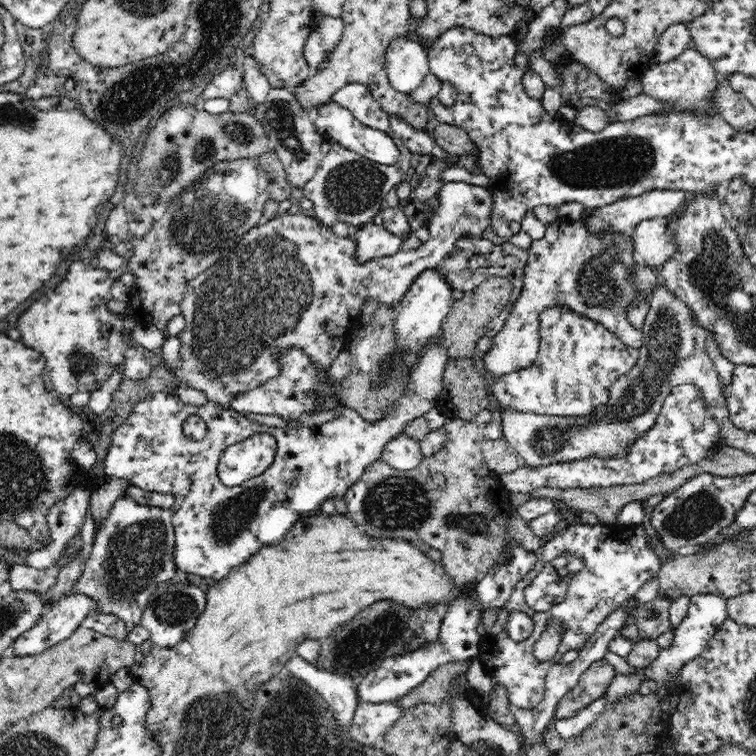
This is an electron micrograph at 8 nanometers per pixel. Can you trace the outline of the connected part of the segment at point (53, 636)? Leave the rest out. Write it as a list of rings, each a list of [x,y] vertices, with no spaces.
[[[80,593],[66,595],[58,599],[56,604],[52,604],[50,608],[44,610],[30,630],[26,630],[26,632],[23,632],[14,640],[7,654],[12,657],[41,654],[43,650],[58,644],[58,642],[62,642],[62,640],[66,640],[76,628],[81,626],[81,622],[92,613],[93,608],[92,597],[81,595]]]

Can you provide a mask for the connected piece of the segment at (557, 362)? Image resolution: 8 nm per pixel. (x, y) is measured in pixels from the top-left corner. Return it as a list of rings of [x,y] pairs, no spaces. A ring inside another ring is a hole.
[[[550,305],[549,311],[540,314],[540,348],[537,359],[526,368],[497,377],[490,385],[491,393],[496,397],[501,410],[550,414],[552,416],[586,416],[594,408],[606,404],[611,386],[619,376],[630,372],[638,360],[639,349],[632,348],[620,340],[600,323],[596,323],[578,313],[568,311],[567,305]]]

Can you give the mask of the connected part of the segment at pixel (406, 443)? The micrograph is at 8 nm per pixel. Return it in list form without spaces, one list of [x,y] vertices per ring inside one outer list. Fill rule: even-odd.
[[[400,433],[384,447],[381,459],[396,470],[416,468],[423,460],[420,441],[408,437],[404,433]]]

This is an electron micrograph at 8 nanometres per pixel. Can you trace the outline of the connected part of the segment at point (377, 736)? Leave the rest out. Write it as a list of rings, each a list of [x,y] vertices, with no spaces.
[[[400,700],[388,702],[359,702],[356,707],[352,726],[350,726],[350,736],[356,744],[368,748],[381,745],[384,734],[392,727],[404,714],[405,709],[398,706]]]

